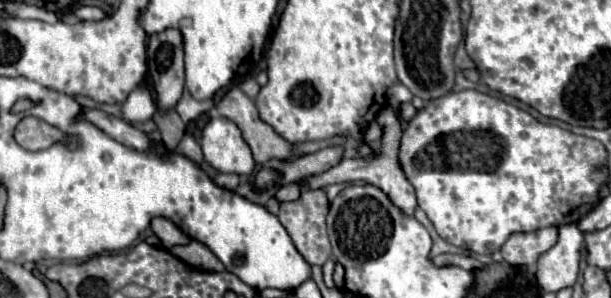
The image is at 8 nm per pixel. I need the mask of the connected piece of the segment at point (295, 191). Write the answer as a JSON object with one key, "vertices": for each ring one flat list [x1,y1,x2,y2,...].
{"vertices":[[289,184,289,186,283,186,279,192,277,192,277,200,285,202,285,200,297,200,301,194,301,188,299,184]]}

